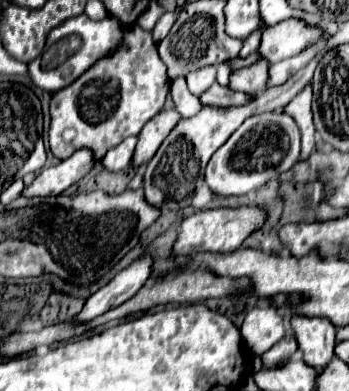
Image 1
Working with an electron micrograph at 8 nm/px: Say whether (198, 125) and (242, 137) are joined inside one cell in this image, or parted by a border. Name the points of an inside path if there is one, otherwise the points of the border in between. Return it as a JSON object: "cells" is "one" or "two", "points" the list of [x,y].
{"cells":"two","points":[[204,179],[204,171],[210,162],[211,156],[227,142],[229,136],[237,128],[240,128],[247,118],[257,114],[265,114],[265,112]]}

